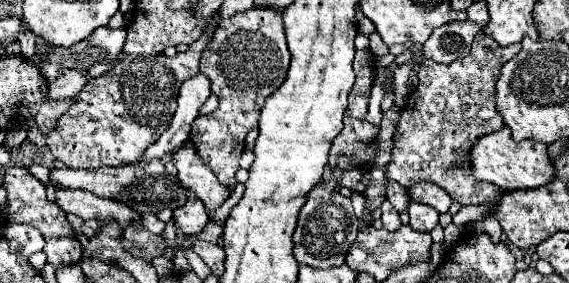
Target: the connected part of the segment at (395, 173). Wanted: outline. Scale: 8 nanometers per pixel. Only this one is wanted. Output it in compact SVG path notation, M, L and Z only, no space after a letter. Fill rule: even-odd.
M480 32L474 38L472 54L462 60L452 64L424 60L420 66L422 70L418 72L418 86L406 98L406 106L394 130L392 160L384 166L386 178L398 182L404 188L418 182L434 182L462 206L494 202L502 190L474 178L468 146L476 138L494 132L504 124L500 112L496 110L494 86L500 78L502 64L514 58L518 52L520 44L500 46Z

